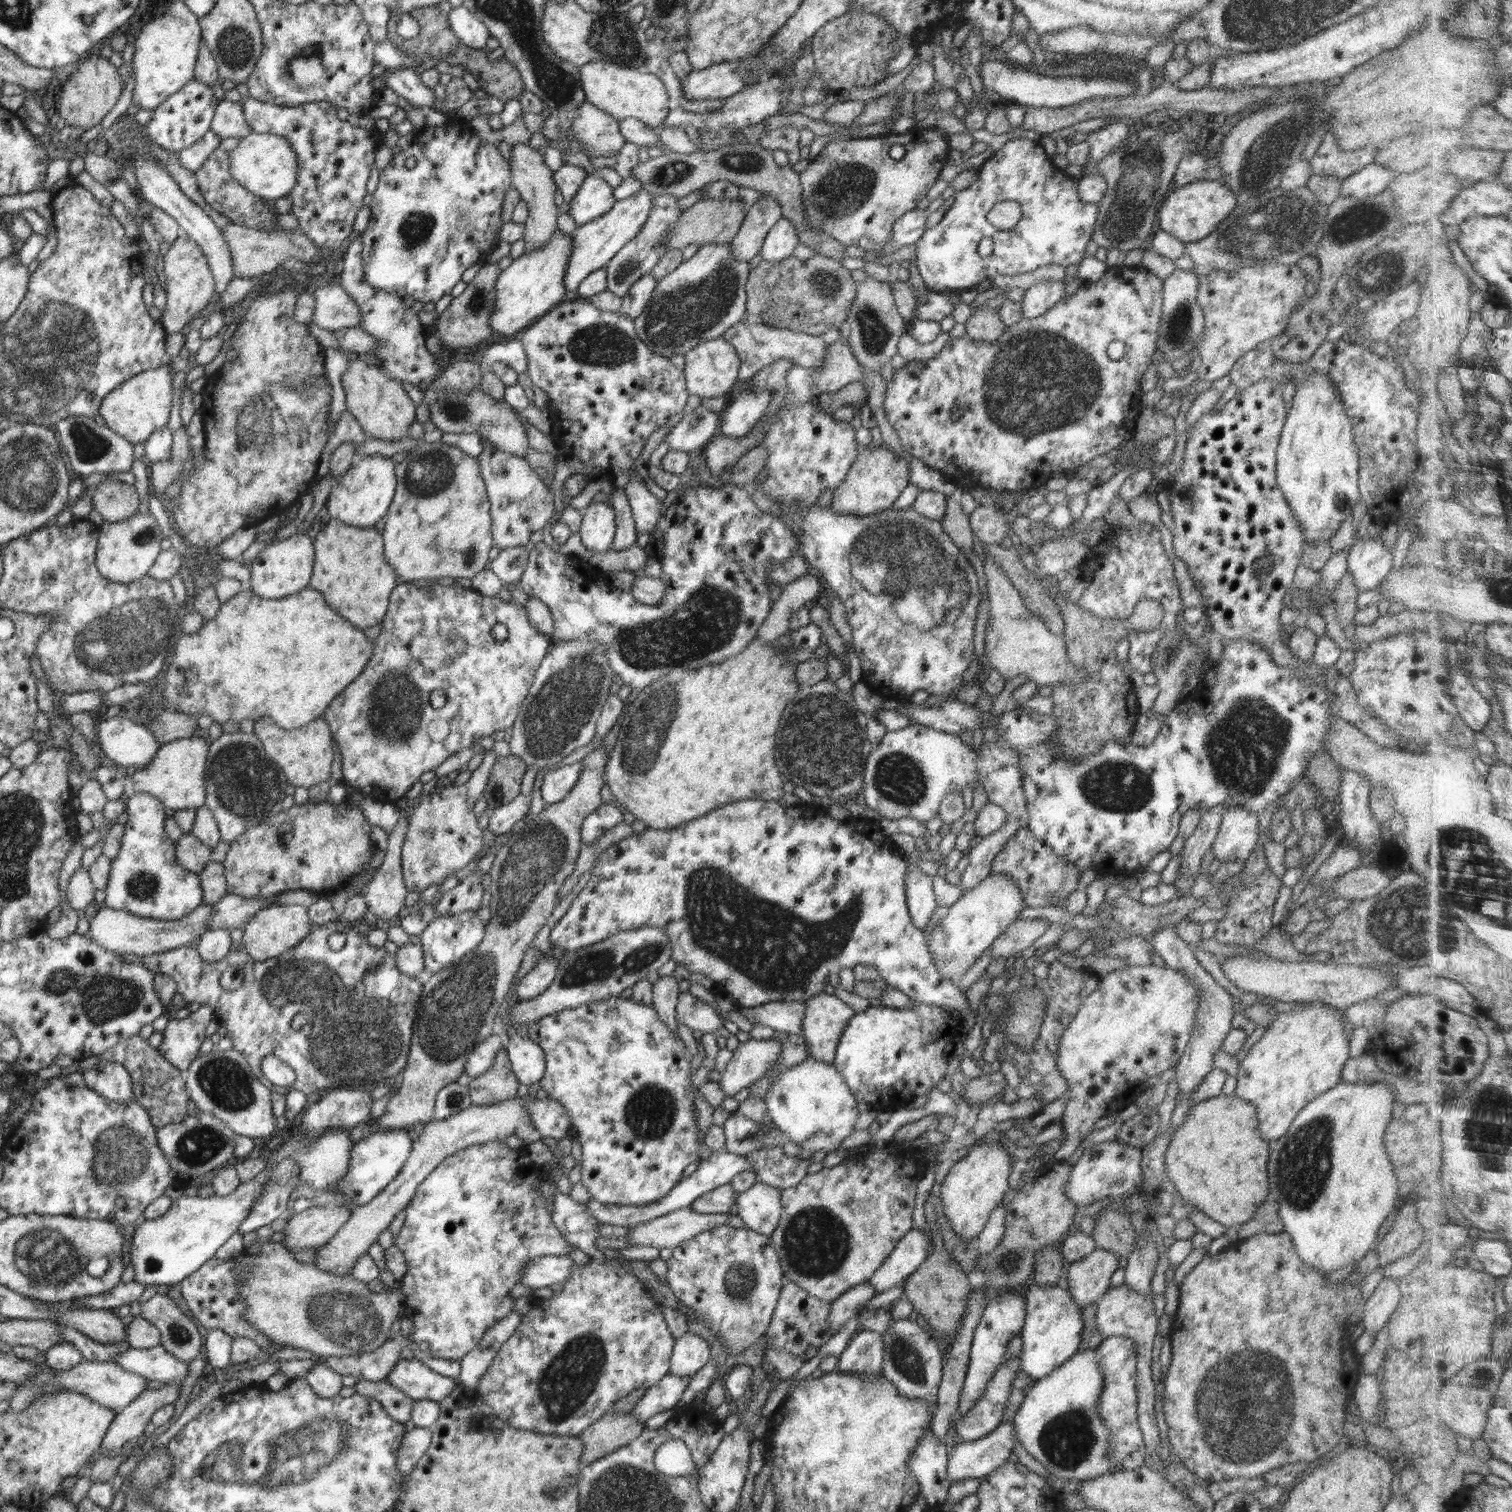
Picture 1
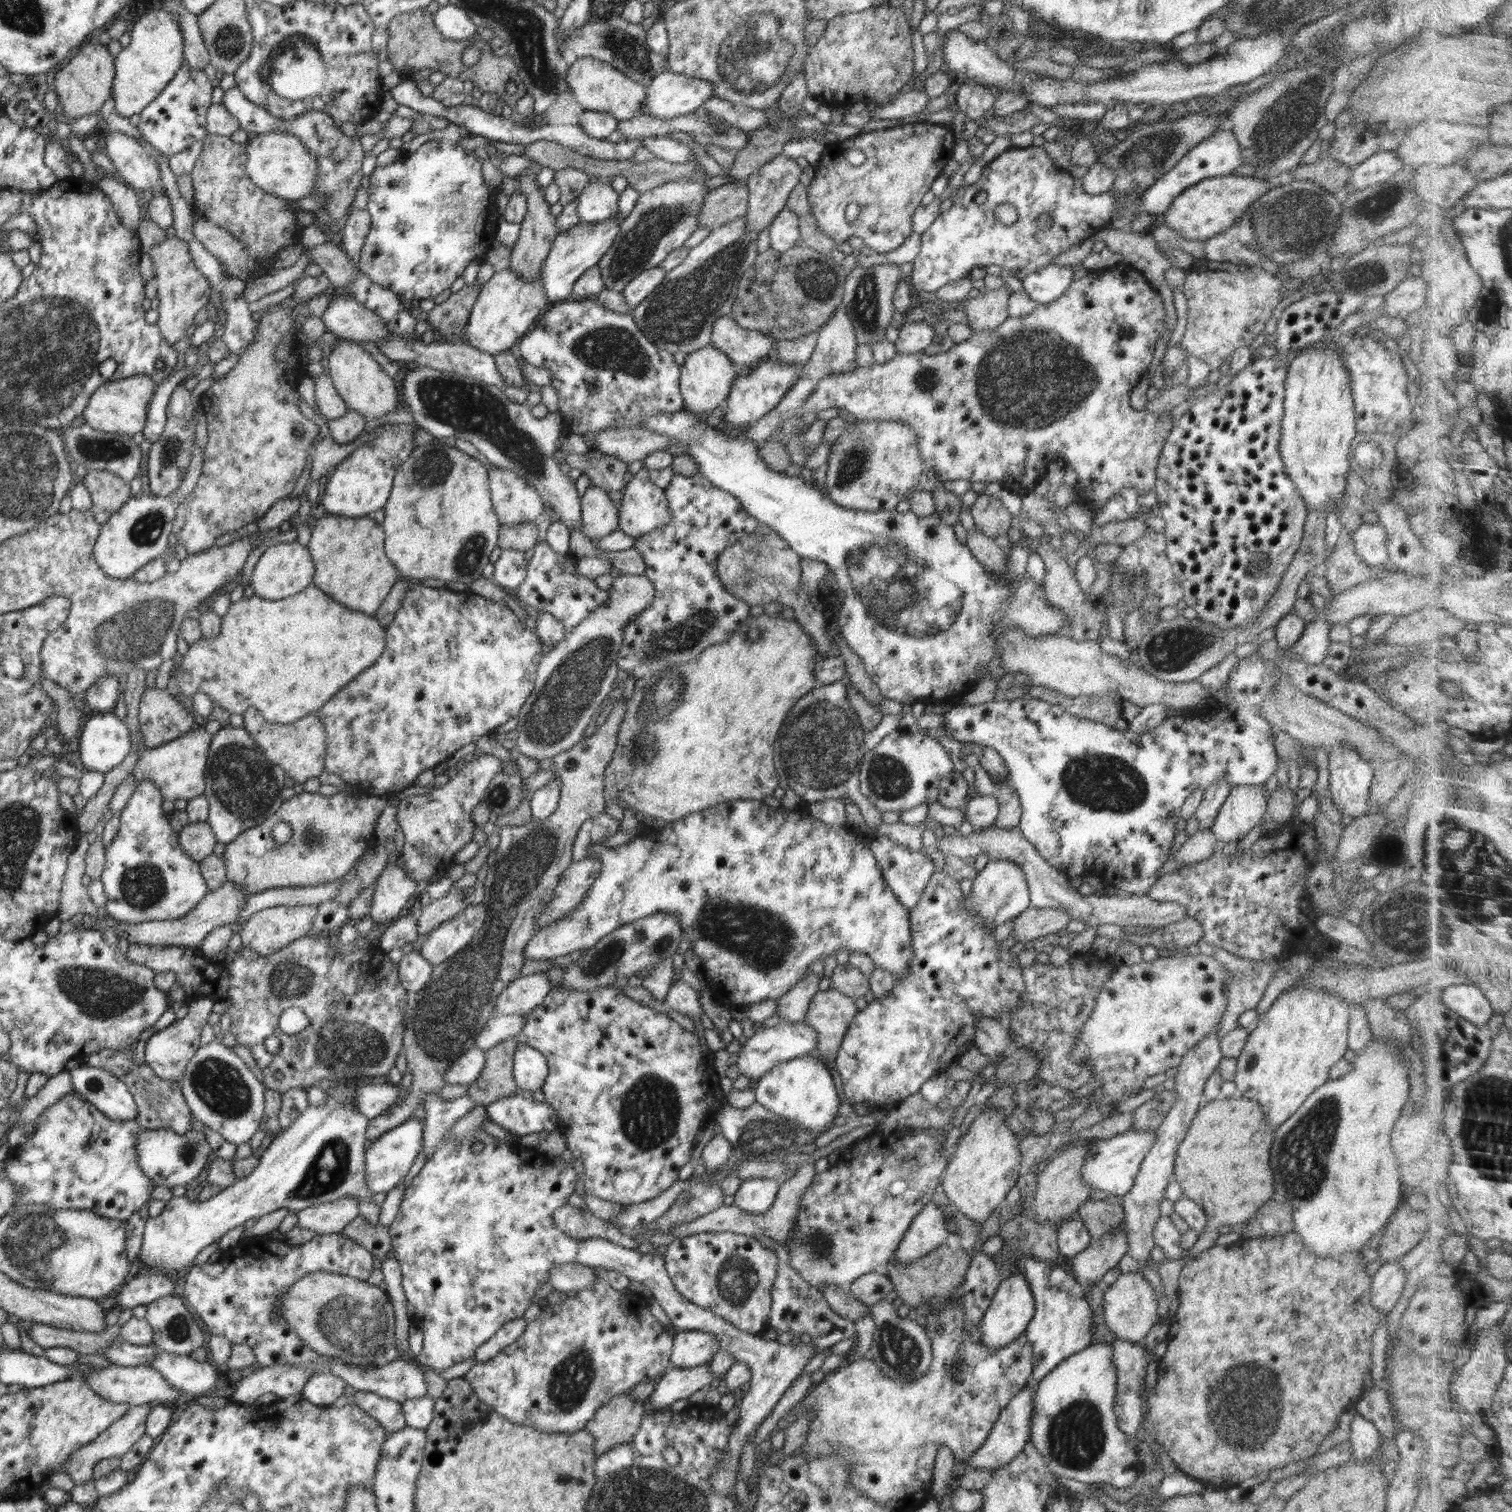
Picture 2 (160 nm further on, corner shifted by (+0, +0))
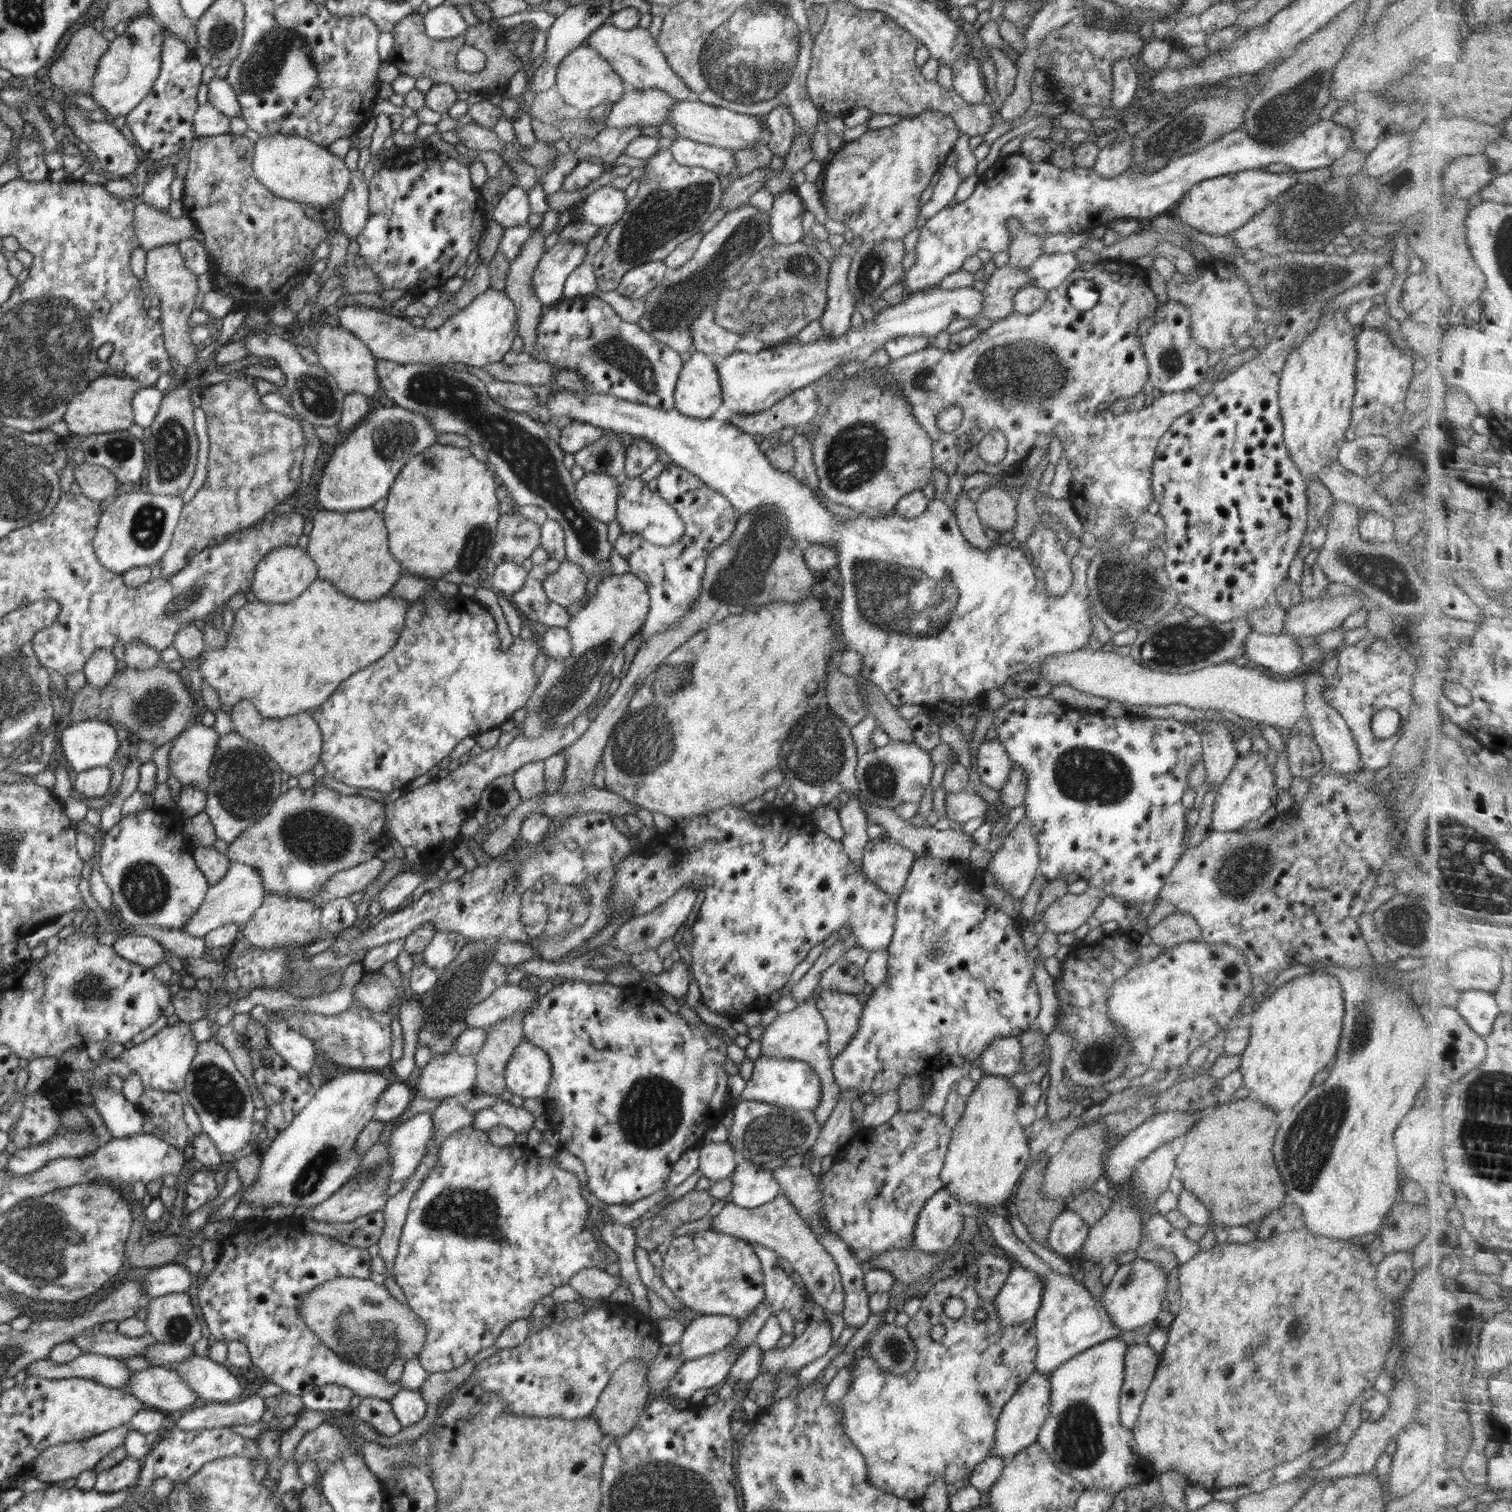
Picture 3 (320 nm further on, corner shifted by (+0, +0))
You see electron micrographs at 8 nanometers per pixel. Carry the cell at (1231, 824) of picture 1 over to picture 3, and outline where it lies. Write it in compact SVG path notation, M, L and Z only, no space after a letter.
M1251 750L1236 759L1230 774L1223 780L1213 805L1212 829L1220 832L1241 830L1251 820L1256 820L1272 806L1277 797L1277 784L1273 769L1266 763L1265 756Z

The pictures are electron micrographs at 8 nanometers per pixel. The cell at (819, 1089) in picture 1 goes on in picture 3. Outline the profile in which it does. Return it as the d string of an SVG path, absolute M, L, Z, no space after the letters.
M760 1055L754 1060L754 1072L740 1094L743 1100L764 1101L773 1105L791 1108L792 1110L809 1110L814 1112L822 1094L821 1082L816 1071L802 1060L788 1058L769 1058Z

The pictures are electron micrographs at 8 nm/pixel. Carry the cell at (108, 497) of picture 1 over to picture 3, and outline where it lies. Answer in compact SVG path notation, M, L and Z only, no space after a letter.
M84 461L76 464L73 477L81 488L81 493L90 500L101 503L117 496L117 478L106 467Z

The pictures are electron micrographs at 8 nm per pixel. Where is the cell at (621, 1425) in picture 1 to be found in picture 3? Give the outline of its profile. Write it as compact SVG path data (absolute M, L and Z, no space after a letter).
M638 1361L621 1364L610 1377L607 1387L601 1392L598 1402L590 1416L594 1417L608 1440L624 1436L636 1424L644 1410L650 1393L647 1383L649 1367Z

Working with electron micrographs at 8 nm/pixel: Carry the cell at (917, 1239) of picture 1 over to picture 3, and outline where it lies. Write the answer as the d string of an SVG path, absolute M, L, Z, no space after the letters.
M946 1189L937 1190L918 1213L912 1248L932 1254L945 1252L958 1240L962 1226L960 1202Z

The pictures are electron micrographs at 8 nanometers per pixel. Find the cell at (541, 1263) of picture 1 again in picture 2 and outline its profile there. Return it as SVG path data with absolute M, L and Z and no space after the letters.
M578 1263L556 1264L548 1273L548 1284L556 1291L567 1294L590 1288L597 1280L591 1267Z

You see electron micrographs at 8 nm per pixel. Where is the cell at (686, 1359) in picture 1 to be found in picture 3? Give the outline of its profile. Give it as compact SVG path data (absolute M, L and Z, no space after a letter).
M700 1315L690 1321L679 1340L685 1360L712 1354L730 1345L738 1334L740 1320L733 1316Z

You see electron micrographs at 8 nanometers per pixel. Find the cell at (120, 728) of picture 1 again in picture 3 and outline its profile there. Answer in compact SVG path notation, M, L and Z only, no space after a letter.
M100 720L73 723L59 735L62 752L77 773L110 766L122 739L116 727Z

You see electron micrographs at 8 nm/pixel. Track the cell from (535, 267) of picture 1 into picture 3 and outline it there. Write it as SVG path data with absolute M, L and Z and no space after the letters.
M488 287L482 294L479 294L466 308L455 313L447 319L442 326L434 330L426 327L413 326L409 320L397 316L396 312L374 310L369 307L357 305L348 301L340 303L336 317L331 319L344 330L356 335L370 349L370 352L377 359L387 359L398 364L434 364L447 365L448 362L460 362L466 366L476 366L476 368L487 368L489 364L502 362L503 356L512 348L512 341L519 335L517 329L516 307L510 297L505 293L505 289L494 290Z

